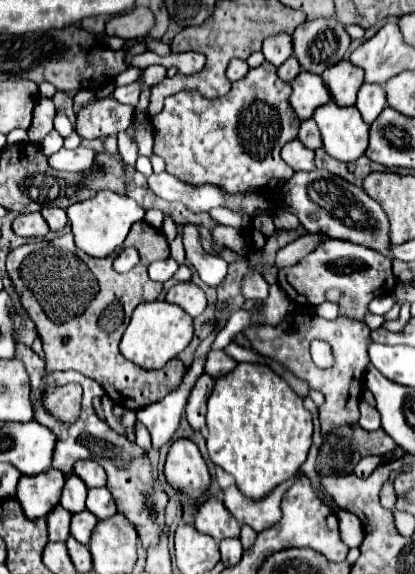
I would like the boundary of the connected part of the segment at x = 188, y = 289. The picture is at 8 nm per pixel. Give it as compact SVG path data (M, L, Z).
M177 283L167 291L167 301L179 305L185 313L189 313L191 317L197 317L205 311L205 293L193 285L193 283Z

